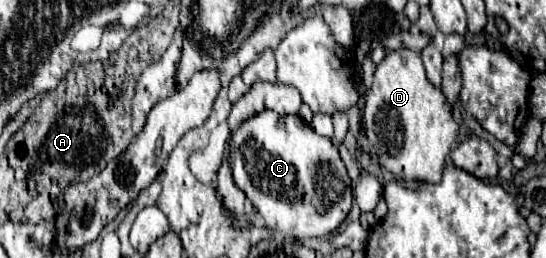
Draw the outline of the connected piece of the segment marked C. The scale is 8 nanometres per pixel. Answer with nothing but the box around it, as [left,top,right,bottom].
[229,110,351,238]

